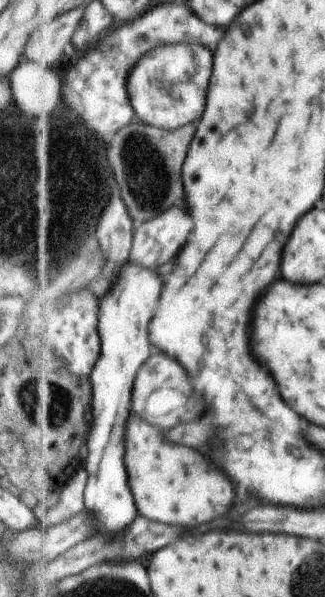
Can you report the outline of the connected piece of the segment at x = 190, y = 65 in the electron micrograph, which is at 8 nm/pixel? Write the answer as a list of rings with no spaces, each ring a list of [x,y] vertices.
[[[182,42],[179,44],[166,44],[150,51],[142,63],[138,63],[129,75],[129,94],[136,110],[136,118],[151,126],[174,131],[182,126],[200,123],[198,117],[204,113],[209,97],[209,83],[213,77],[214,52],[207,46],[196,42]]]

